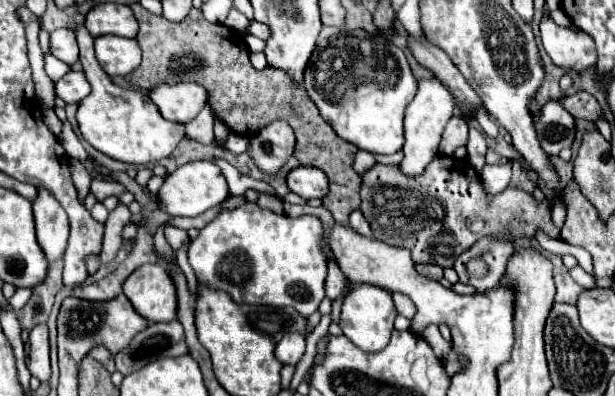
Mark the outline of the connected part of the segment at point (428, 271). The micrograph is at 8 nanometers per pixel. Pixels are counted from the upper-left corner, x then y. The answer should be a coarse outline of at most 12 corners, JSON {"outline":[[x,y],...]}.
{"outline":[[415,264],[415,270],[431,280],[443,278],[441,266]]}

